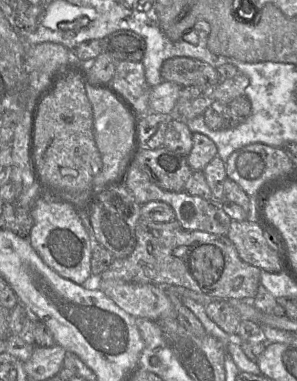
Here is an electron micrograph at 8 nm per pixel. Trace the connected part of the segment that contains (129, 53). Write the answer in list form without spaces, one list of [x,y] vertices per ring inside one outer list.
[[[117,30],[100,40],[101,53],[109,54],[118,61],[142,61],[145,41],[131,30]]]

